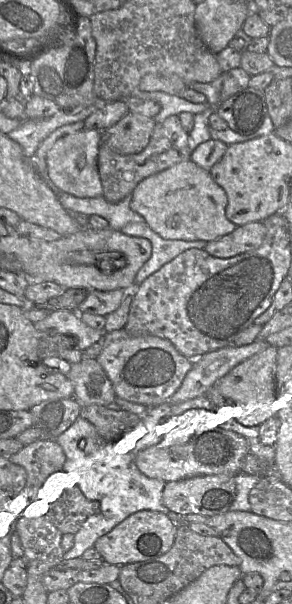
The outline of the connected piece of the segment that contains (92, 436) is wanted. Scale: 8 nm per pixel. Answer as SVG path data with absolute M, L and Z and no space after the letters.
M82 416L57 438L57 443L63 448L69 461L67 477L77 480L82 486L85 486L93 494L96 501L95 512L81 524L75 533L72 547L65 552L63 558L71 559L82 556L84 551L93 546L100 536L132 513L148 509L161 511L168 515L169 509L162 500L166 481L151 478L142 473L136 466L136 460L143 451L161 442L170 434L167 432L161 438L156 438L152 429L159 423L159 421L145 421L140 437L132 444L121 448L102 445L94 425Z

